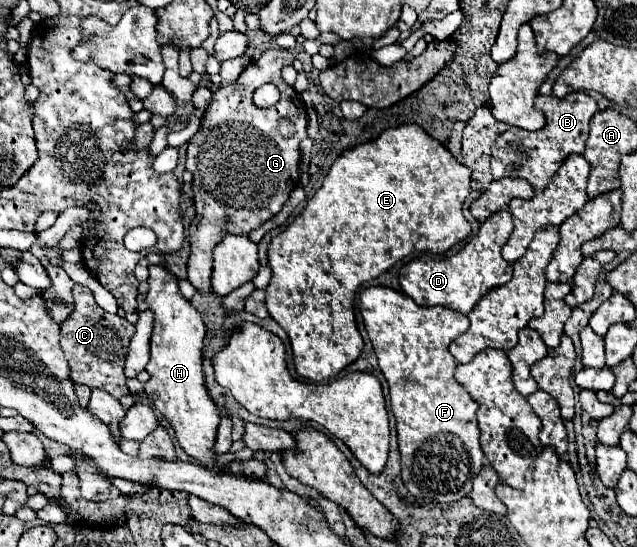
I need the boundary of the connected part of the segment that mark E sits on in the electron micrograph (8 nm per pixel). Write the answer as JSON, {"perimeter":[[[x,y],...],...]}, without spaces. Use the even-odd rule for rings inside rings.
{"perimeter":[[[405,124],[401,128],[391,128],[389,132],[383,132],[377,140],[359,144],[347,152],[343,152],[331,166],[329,174],[323,180],[323,186],[315,192],[313,198],[307,200],[305,210],[301,212],[301,216],[295,216],[295,220],[281,232],[277,234],[267,250],[267,260],[269,260],[269,268],[271,268],[271,282],[267,286],[267,310],[269,316],[287,332],[291,348],[293,348],[293,364],[295,364],[295,372],[303,378],[309,378],[313,382],[323,382],[335,374],[339,374],[345,366],[349,366],[351,362],[355,362],[363,350],[363,338],[357,330],[355,324],[355,312],[353,312],[353,294],[357,292],[357,288],[373,278],[377,278],[379,274],[383,274],[385,270],[389,270],[395,262],[403,260],[405,256],[413,254],[413,252],[431,252],[431,254],[443,254],[447,252],[451,246],[455,246],[457,242],[461,242],[469,232],[471,232],[471,224],[465,220],[461,206],[465,202],[465,198],[469,196],[469,182],[471,182],[471,172],[469,168],[465,168],[463,164],[459,164],[455,160],[455,156],[435,138],[431,138],[423,128],[417,128],[417,124]]]}

